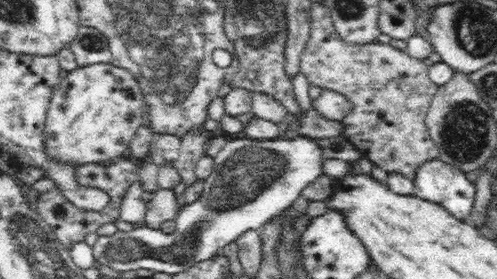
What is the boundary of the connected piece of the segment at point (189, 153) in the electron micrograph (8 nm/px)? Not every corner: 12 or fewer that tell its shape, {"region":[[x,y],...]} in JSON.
{"region":[[186,133],[174,169],[186,188],[198,181],[196,164],[210,136]]}

